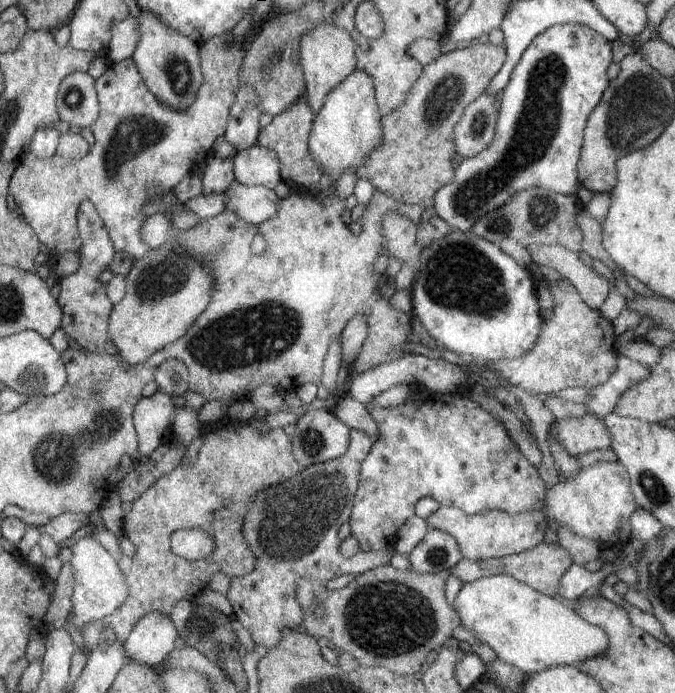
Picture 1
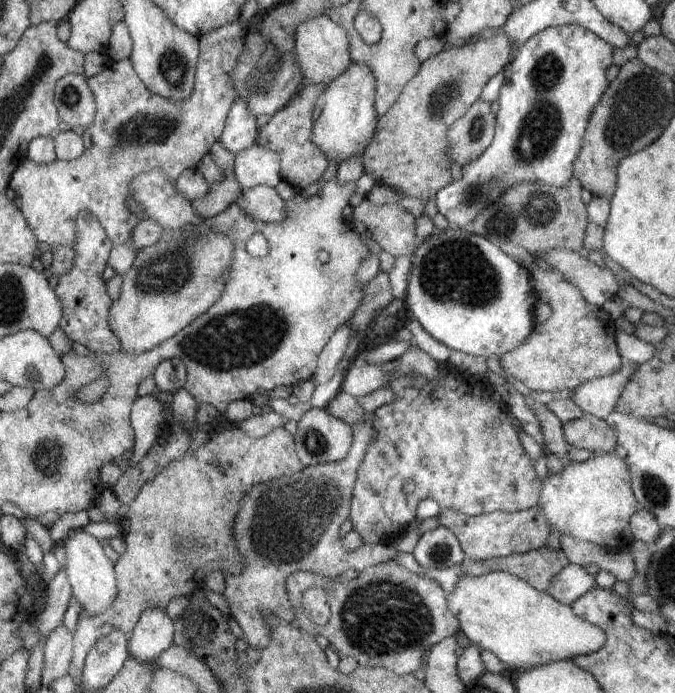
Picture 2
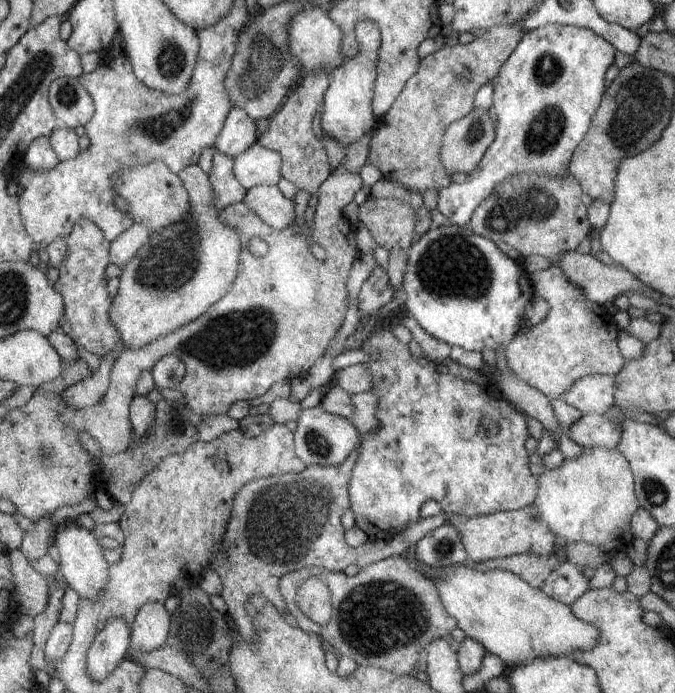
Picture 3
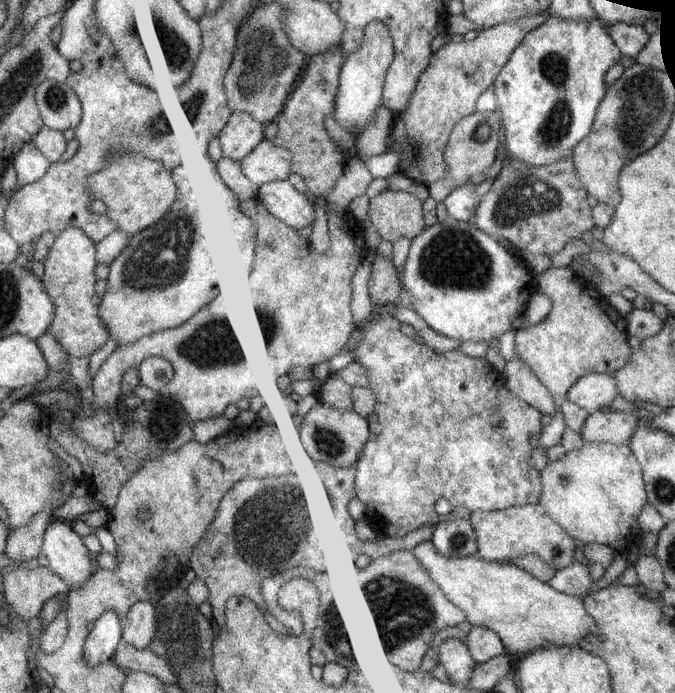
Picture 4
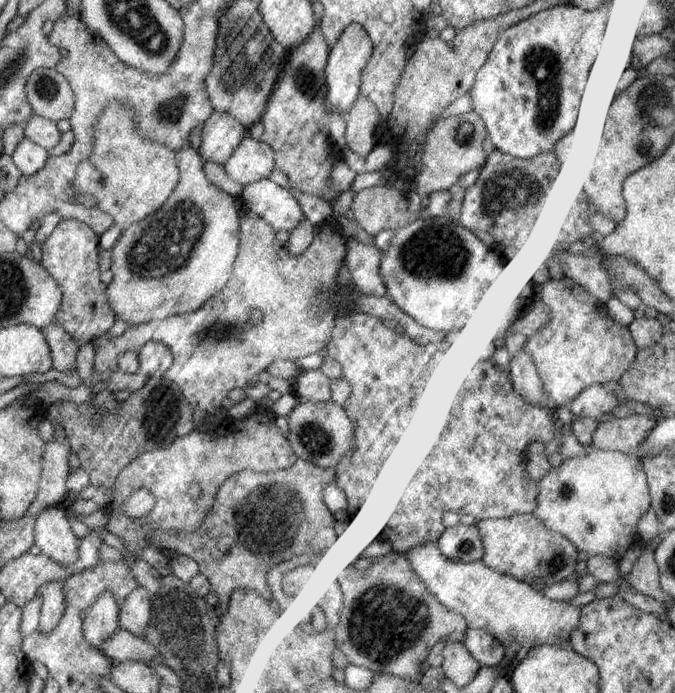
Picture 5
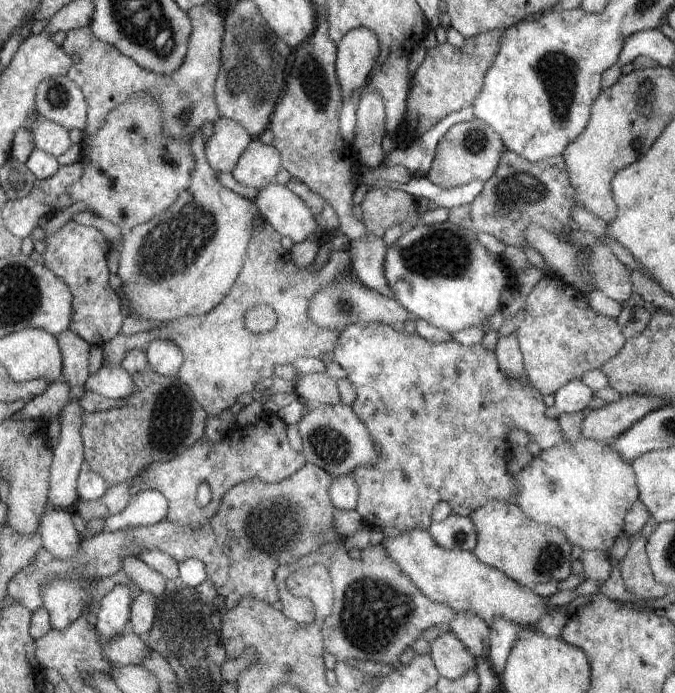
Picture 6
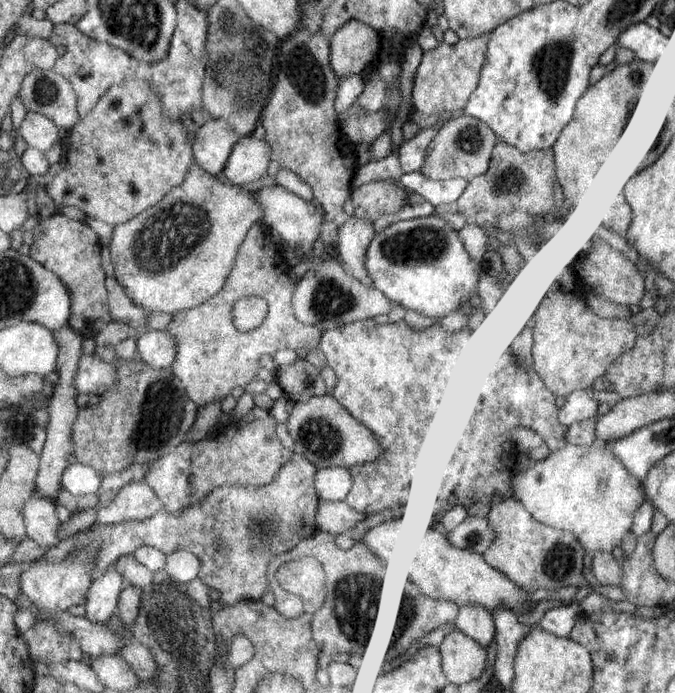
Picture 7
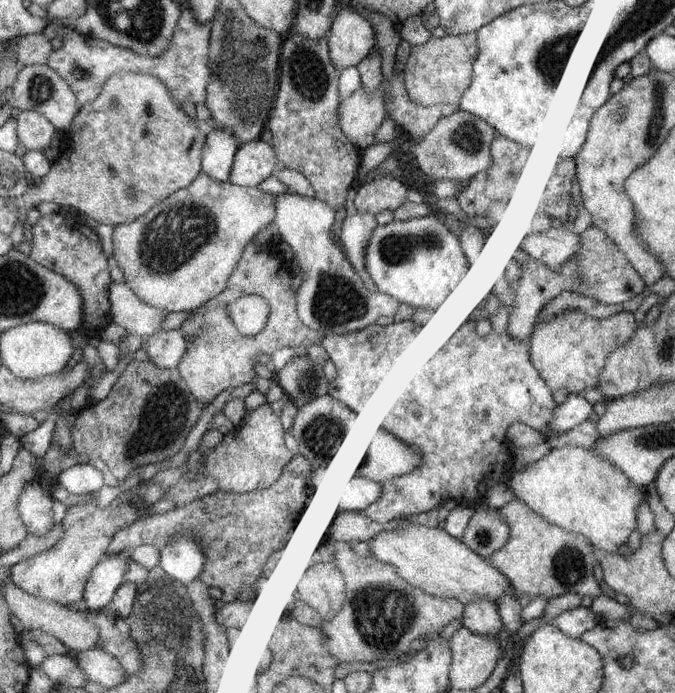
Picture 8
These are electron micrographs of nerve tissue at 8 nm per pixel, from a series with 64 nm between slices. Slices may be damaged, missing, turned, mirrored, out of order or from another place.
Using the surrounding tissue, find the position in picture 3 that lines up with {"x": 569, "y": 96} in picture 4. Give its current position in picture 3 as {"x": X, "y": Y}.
{"x": 565, "y": 97}

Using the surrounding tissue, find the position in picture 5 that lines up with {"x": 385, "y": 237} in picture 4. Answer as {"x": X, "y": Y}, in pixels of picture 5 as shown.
{"x": 369, "y": 235}

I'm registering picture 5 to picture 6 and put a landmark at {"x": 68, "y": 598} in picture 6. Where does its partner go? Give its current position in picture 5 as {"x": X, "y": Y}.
{"x": 55, "y": 591}

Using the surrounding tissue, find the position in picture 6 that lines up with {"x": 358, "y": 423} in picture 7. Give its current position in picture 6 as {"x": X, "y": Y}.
{"x": 371, "y": 429}

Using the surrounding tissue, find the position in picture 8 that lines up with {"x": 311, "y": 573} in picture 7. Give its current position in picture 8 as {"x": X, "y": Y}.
{"x": 330, "y": 583}

